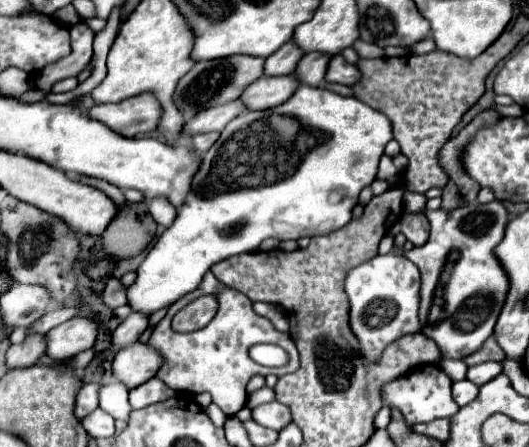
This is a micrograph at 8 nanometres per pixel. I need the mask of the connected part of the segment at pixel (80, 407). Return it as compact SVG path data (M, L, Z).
M86 383L80 393L78 393L78 405L76 405L76 417L84 419L86 415L90 415L96 407L98 407L98 391L100 391L100 383Z

